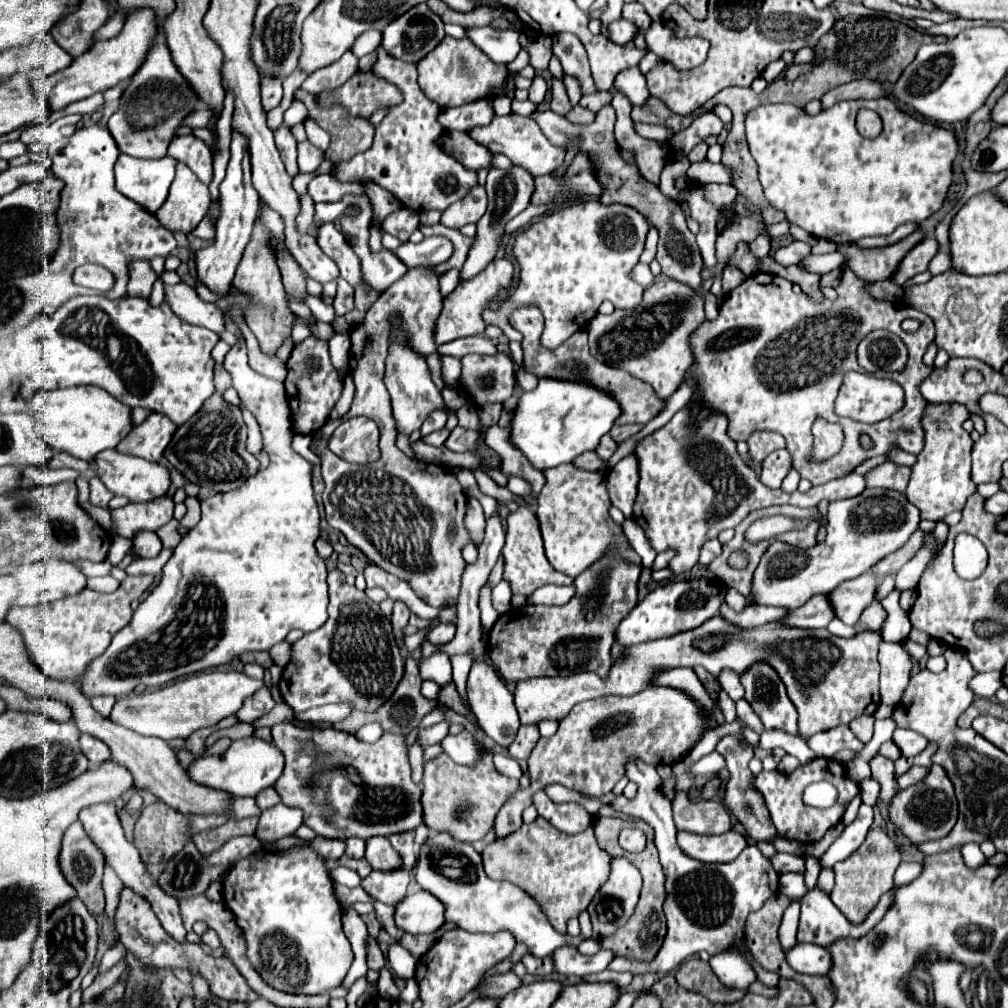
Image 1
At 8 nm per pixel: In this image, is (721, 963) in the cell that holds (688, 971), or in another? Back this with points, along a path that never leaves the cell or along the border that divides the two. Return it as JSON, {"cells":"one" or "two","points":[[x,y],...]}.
{"cells":"two","points":[[708,962],[716,977],[726,987],[748,991]]}

